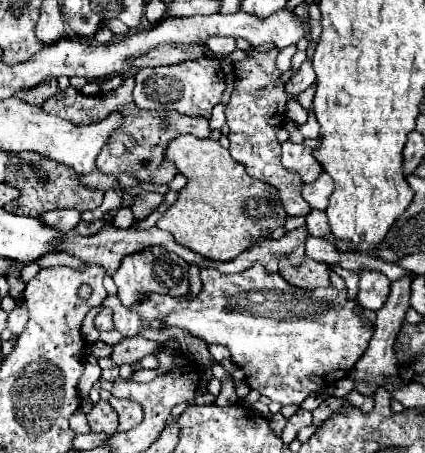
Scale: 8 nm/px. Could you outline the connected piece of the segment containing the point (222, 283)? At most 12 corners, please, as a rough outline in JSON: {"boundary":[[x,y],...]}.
{"boundary":[[261,264],[201,268],[195,296],[103,308],[123,336],[183,328],[245,382],[301,404],[349,374],[373,328],[347,290]]}

